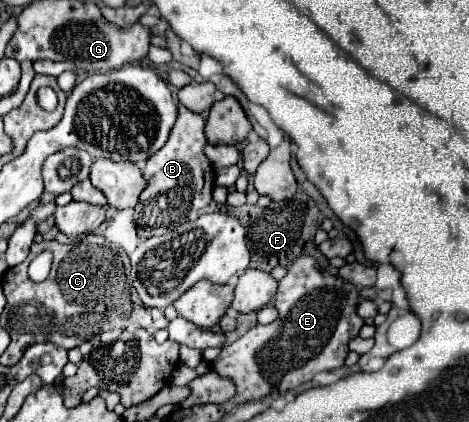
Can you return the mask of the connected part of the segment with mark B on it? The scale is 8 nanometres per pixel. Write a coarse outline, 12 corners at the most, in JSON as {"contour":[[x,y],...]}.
{"contour":[[180,106],[148,160],[142,240],[212,202],[202,114]]}

